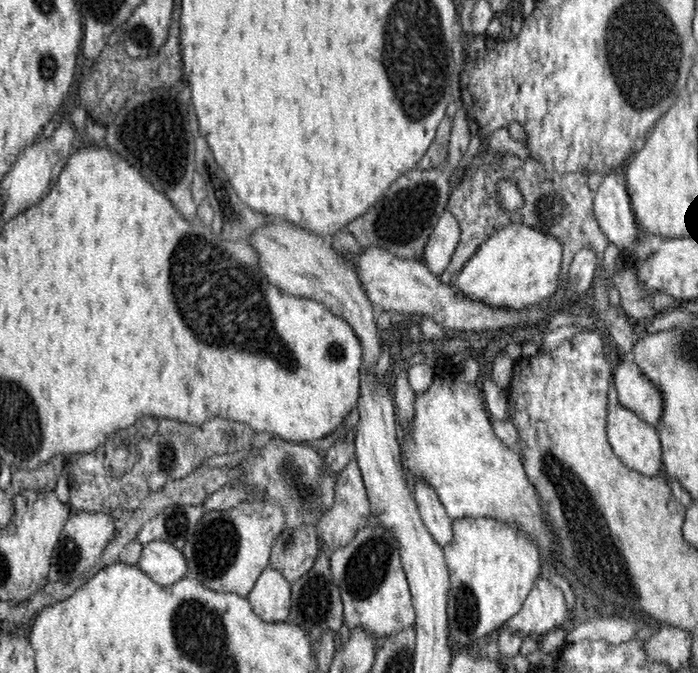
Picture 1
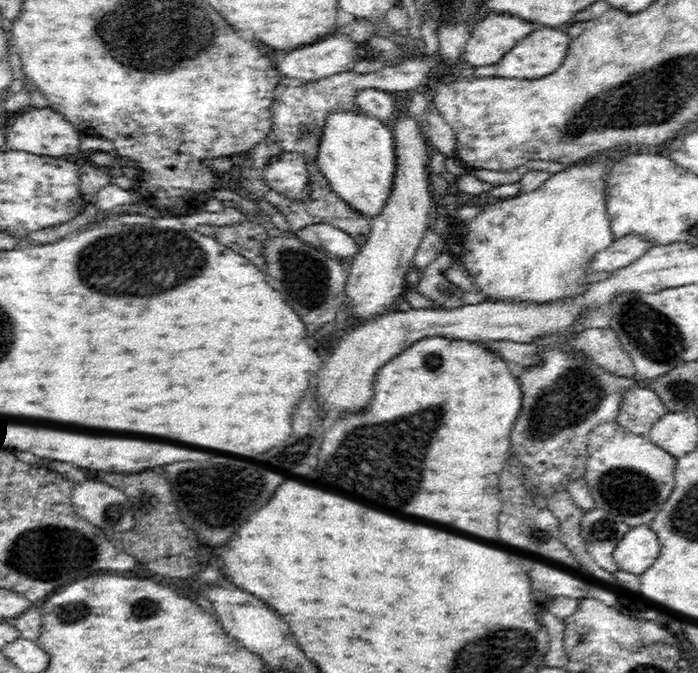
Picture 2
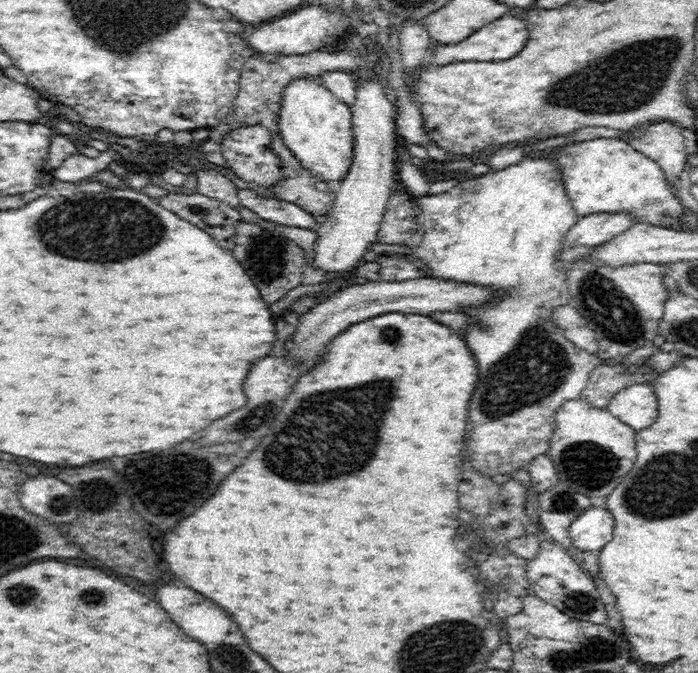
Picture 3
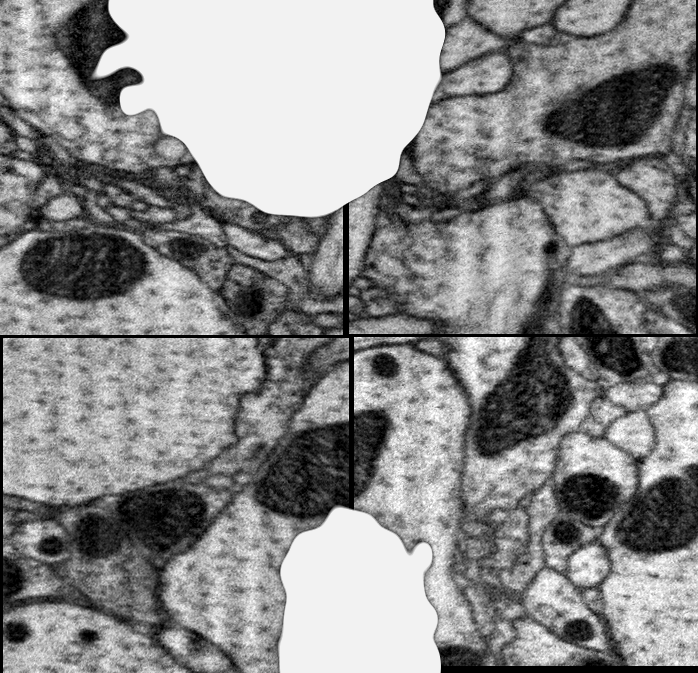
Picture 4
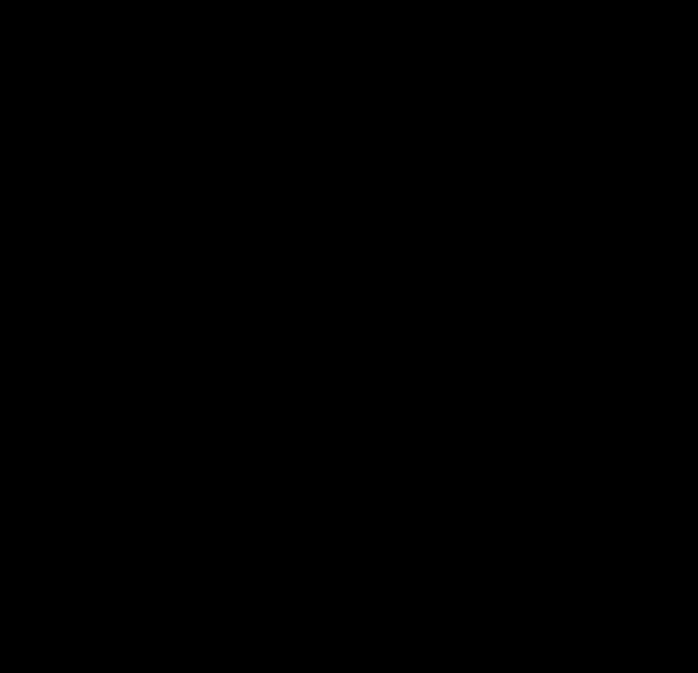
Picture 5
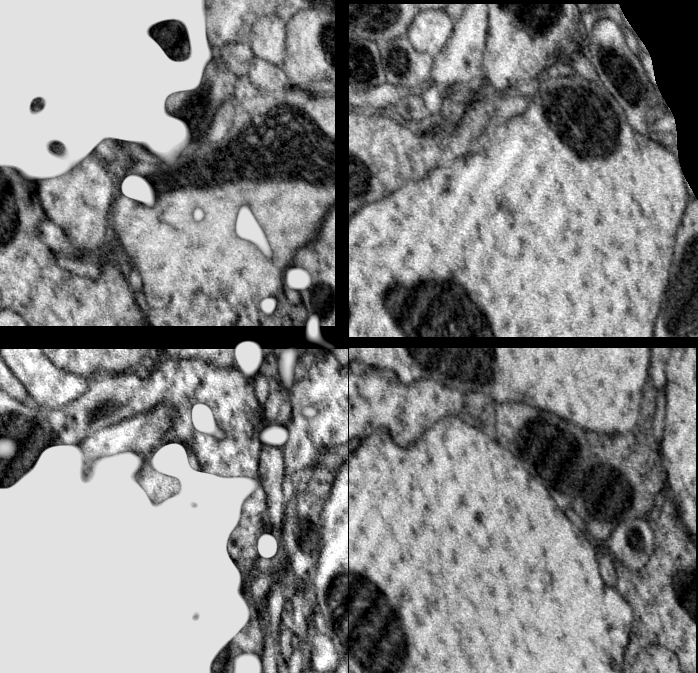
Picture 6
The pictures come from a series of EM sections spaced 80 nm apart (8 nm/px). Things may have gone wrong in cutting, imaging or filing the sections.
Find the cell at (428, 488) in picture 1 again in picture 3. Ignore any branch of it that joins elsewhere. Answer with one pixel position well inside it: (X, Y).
(596, 229)

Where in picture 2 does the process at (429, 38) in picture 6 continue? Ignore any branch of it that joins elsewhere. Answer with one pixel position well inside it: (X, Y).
(638, 552)

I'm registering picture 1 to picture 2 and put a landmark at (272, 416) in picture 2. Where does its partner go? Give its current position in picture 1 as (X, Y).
(266, 190)

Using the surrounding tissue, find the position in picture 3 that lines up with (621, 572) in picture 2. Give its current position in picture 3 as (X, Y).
(578, 543)

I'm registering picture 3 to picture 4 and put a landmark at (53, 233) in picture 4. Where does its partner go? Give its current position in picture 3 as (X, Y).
(68, 196)

